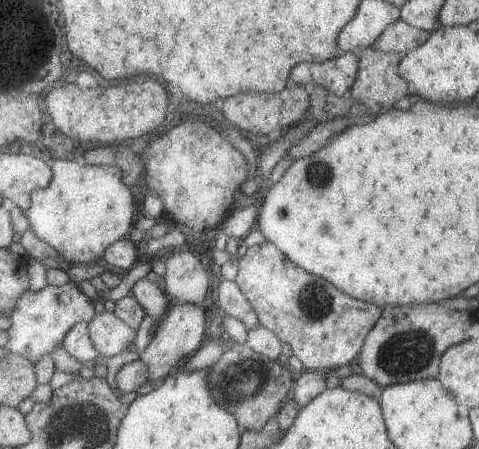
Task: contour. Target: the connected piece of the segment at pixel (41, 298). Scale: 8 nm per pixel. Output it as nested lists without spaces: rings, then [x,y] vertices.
[[[74,281],[60,286],[48,284],[37,291],[30,289],[19,300],[13,312],[8,315],[13,323],[8,330],[10,342],[7,348],[10,353],[27,356],[34,364],[38,364],[46,354],[56,352],[58,347],[64,348],[65,338],[77,324],[94,320],[92,300],[86,298],[84,290]]]

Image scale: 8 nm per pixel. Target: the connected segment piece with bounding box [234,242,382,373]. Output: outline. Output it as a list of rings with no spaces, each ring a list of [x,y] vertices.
[[[270,242],[254,245],[247,250],[239,260],[239,273],[234,281],[252,305],[258,322],[273,332],[282,343],[290,344],[293,354],[304,363],[308,371],[327,373],[345,364],[355,363],[367,334],[382,316],[381,307],[355,299],[336,288],[329,280],[306,272]]]

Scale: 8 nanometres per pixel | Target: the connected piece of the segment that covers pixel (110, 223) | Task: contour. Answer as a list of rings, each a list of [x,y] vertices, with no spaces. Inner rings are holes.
[[[51,160],[55,179],[50,188],[36,191],[35,203],[25,213],[36,234],[51,244],[67,265],[102,262],[107,248],[126,238],[134,220],[134,196],[116,165],[78,164],[73,160]]]

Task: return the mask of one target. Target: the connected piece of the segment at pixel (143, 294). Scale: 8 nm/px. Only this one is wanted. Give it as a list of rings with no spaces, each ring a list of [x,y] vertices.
[[[148,277],[140,278],[131,288],[130,294],[142,305],[145,314],[151,318],[164,318],[172,301],[166,294],[161,283]]]

